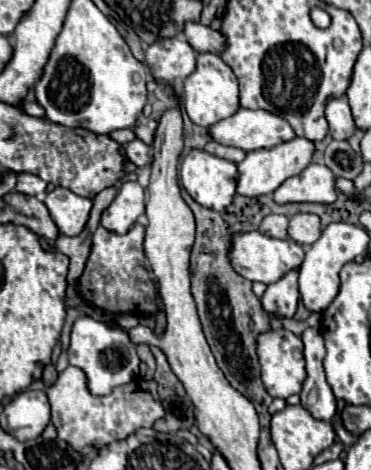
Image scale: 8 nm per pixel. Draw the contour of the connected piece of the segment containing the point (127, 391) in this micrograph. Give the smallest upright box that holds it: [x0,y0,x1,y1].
[47,366,165,450]

